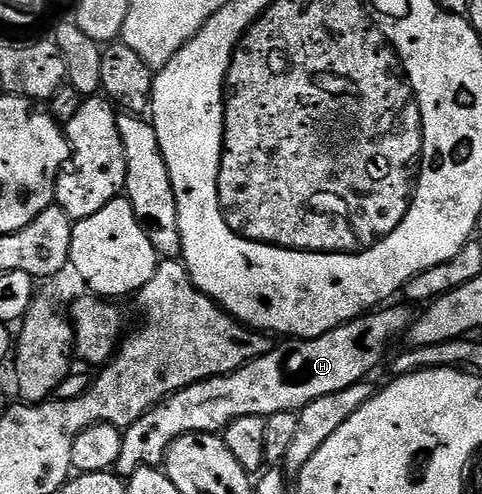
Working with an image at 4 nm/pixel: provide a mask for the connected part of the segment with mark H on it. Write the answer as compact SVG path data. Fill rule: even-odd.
M391 307L372 310L313 340L295 338L290 342L280 343L283 344L280 348L279 345L272 347L269 354L251 360L238 372L231 372L228 376L214 376L208 380L190 384L187 388L176 392L166 402L158 404L156 408L150 408L140 420L133 422L133 426L129 426L123 432L123 445L117 465L118 475L130 478L137 470L162 465L167 459L167 451L172 442L190 432L219 434L237 418L249 418L250 416L266 418L278 412L298 412L309 402L313 402L325 394L337 394L337 390L345 390L345 386L353 386L357 382L367 380L370 372L382 362L383 355L387 352L387 343L398 332L406 333L413 319L410 307L407 307L408 309Z

